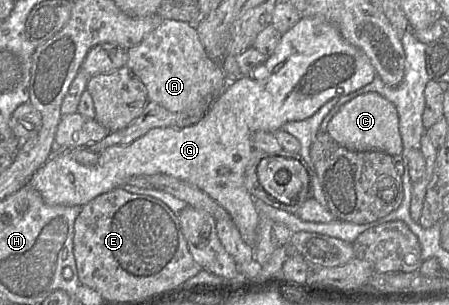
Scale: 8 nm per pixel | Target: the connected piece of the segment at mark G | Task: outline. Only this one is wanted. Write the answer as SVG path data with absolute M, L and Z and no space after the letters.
M302 17L282 35L273 54L251 75L232 80L195 124L151 129L128 145L111 146L101 151L94 166L82 165L68 153L54 153L32 175L29 184L41 194L48 205L84 206L97 196L128 184L132 177L167 174L193 184L223 206L243 239L254 245L260 215L244 182L245 169L253 150L252 134L256 131L273 133L287 122L309 118L329 100L346 96L366 86L376 75L366 54L347 42L336 26L321 17Z

